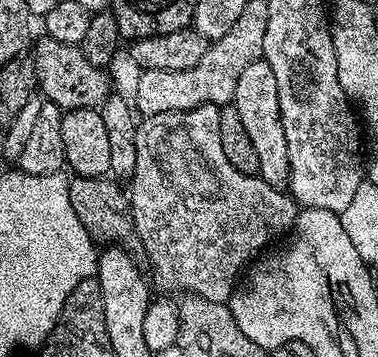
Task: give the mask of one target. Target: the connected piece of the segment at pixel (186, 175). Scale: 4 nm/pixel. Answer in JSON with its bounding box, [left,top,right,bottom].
[128,105,299,303]

